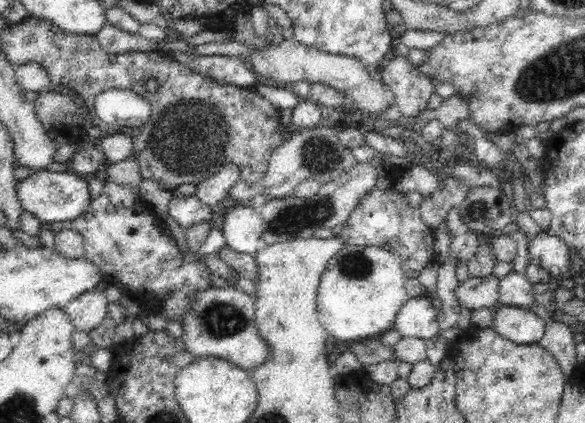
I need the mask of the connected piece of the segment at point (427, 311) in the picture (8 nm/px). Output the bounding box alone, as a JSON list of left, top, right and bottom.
[393,295,438,339]

